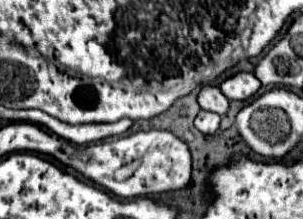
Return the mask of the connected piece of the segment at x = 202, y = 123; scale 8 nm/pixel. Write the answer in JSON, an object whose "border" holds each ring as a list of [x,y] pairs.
{"border":[[[202,109],[202,111],[196,115],[194,125],[196,125],[196,127],[202,131],[202,133],[212,135],[212,133],[216,133],[216,131],[218,131],[220,117],[218,117],[216,113],[210,113],[210,111],[204,111],[204,109]]]}

